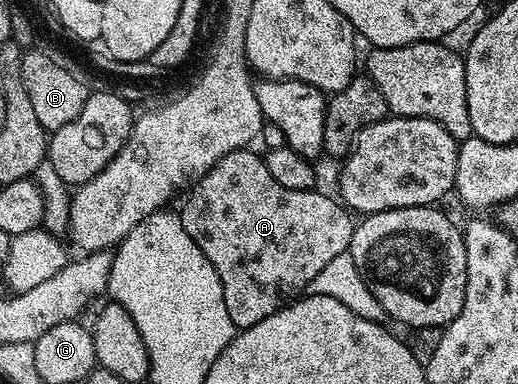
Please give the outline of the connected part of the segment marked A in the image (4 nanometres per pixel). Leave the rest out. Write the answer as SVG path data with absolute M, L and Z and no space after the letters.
M254 150L224 154L224 158L220 158L220 162L216 162L216 166L189 189L190 197L180 208L184 230L192 234L192 242L204 250L216 274L220 274L228 318L232 318L238 330L268 318L268 314L278 311L291 298L305 293L308 284L332 258L348 251L356 223L355 217L325 191L305 192L280 186L280 182L268 174L265 159L250 151Z

